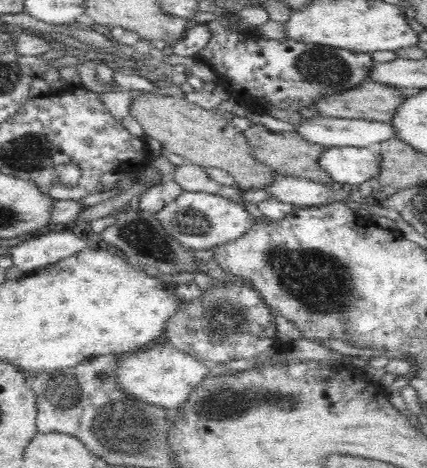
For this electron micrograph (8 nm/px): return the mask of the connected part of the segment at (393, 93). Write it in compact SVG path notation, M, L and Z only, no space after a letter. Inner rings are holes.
M370 78L352 90L327 98L316 109L322 113L322 116L349 119L364 117L366 120L390 122L394 120L398 108L404 104L406 99L406 94L404 94L402 87L394 84L384 84L379 80Z

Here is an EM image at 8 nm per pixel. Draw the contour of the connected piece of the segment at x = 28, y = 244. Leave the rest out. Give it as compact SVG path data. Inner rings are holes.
M52 228L10 249L10 255L15 266L25 274L30 274L67 256L80 254L92 244L68 230Z

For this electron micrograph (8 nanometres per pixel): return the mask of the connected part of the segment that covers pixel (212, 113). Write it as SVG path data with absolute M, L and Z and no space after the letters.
M151 92L133 100L130 114L137 119L146 134L158 140L162 147L180 155L187 163L192 162L200 167L212 167L227 172L239 190L269 191L278 182L278 172L255 156L245 133L215 109L202 108L186 98Z

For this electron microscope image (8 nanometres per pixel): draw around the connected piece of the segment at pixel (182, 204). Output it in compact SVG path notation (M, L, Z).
M183 192L183 194L166 204L155 215L168 237L180 244L186 251L210 250L222 244L241 238L250 224L251 214L218 194L206 192Z

